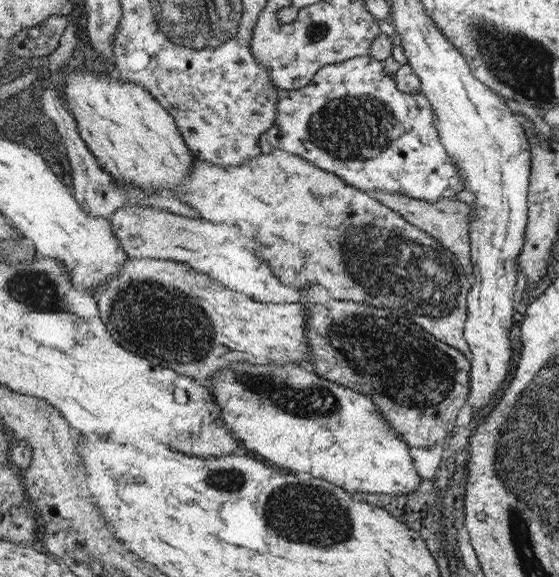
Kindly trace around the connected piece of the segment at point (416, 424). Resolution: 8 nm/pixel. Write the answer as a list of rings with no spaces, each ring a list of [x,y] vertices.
[[[308,285],[304,289],[298,290],[301,303],[304,305],[306,312],[306,336],[310,345],[309,368],[315,371],[319,376],[327,381],[337,382],[339,385],[348,386],[349,389],[356,390],[359,393],[369,396],[377,405],[378,412],[386,417],[393,431],[397,432],[402,440],[405,440],[410,446],[427,449],[438,443],[447,435],[447,429],[455,427],[455,419],[458,419],[457,413],[463,409],[465,397],[469,393],[469,361],[465,355],[457,351],[453,346],[441,341],[434,335],[429,335],[420,325],[411,323],[409,318],[395,315],[387,309],[381,309],[367,303],[357,303],[355,301],[341,301],[331,296],[331,292],[319,285]]]

